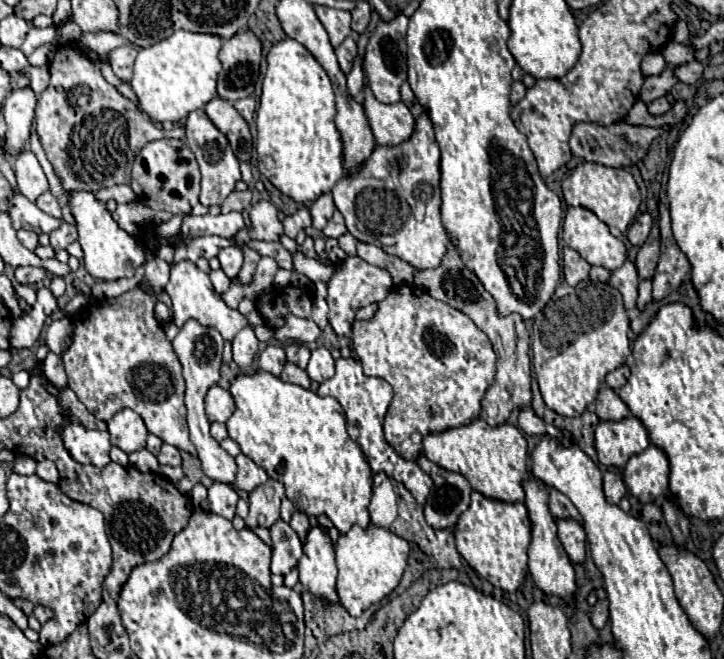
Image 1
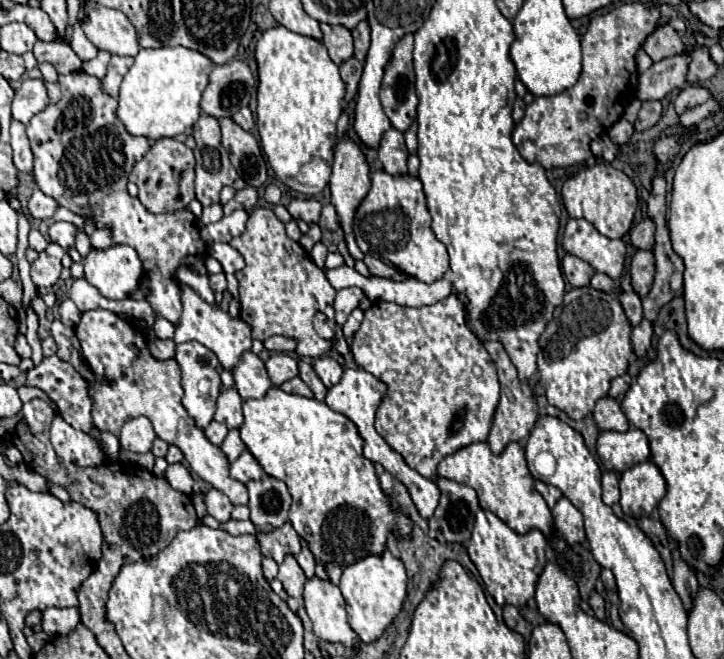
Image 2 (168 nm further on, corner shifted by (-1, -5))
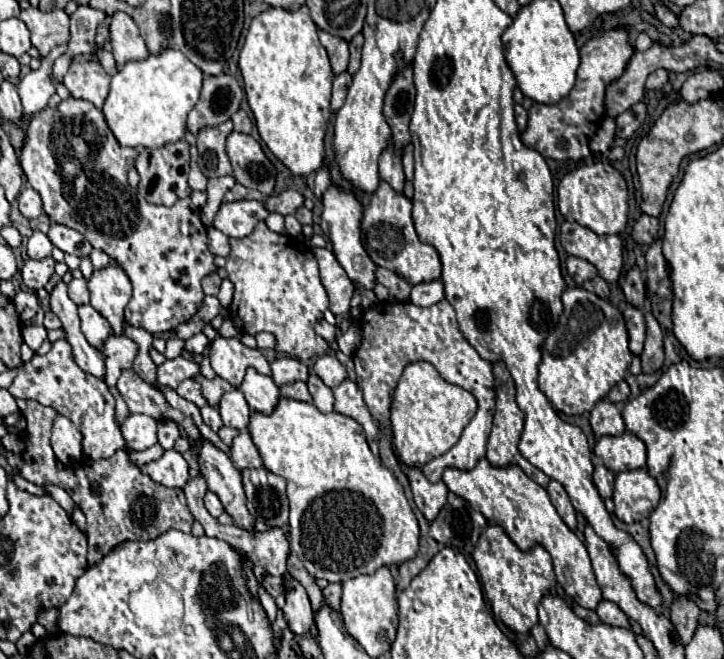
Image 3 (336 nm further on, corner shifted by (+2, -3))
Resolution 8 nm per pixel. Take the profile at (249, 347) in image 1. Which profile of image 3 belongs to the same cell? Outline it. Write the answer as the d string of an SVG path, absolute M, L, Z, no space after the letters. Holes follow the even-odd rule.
M249 369L241 387L239 387L251 407L251 411L263 413L263 415L271 415L273 409L277 407L281 395L279 395L279 387L273 383L271 377L259 375L257 371Z

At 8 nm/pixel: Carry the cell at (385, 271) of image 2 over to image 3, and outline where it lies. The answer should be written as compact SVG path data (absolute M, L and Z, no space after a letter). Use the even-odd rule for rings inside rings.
M377 269L377 281L383 287L387 287L391 299L395 299L395 301L409 301L411 285L403 277L399 277L397 273L393 273L389 269Z

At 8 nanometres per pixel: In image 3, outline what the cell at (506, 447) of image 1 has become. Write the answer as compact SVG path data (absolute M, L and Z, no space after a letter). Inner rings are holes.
M481 459L477 467L471 471L445 469L443 481L451 493L465 499L475 511L483 513L489 525L501 525L503 531L509 535L509 539L521 551L529 551L533 545L541 545L543 549L547 549L553 557L557 581L565 589L565 593L581 607L587 609L597 607L597 603L603 597L591 569L589 553L583 541L557 515L545 487L531 481L517 465L497 469L491 467L487 459Z

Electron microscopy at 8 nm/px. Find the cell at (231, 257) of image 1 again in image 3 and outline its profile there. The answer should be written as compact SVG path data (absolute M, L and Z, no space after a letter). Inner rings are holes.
M215 227L209 229L209 251L213 255L221 255L221 257L227 257L231 247L229 247L229 237L221 231L217 231Z

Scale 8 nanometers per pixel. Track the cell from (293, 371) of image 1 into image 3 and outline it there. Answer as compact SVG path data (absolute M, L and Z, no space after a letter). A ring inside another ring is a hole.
M289 383L289 385L281 387L281 395L287 399L297 399L297 401L305 401L305 403L311 401L311 395L309 395L305 383Z

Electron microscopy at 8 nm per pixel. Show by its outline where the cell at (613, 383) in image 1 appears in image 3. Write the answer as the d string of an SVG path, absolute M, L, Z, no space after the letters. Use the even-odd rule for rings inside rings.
M625 383L615 385L615 387L609 391L609 395L607 395L607 399L609 399L611 403L623 403L627 397L629 397L629 389L627 389Z

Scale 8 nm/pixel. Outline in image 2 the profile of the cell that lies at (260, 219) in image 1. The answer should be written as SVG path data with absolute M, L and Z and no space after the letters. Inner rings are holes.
M256 207L250 213L246 231L230 241L246 261L246 267L236 273L240 283L240 317L252 325L252 337L266 341L272 335L286 335L298 341L296 353L300 357L324 357L332 343L322 339L314 327L312 317L324 311L334 301L336 291L328 283L322 269L318 269L300 243L288 239L284 223L274 215L270 207Z

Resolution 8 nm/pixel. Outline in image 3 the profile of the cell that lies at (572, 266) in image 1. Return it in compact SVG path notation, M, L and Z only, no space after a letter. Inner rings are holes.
M569 257L569 259L567 259L567 271L569 271L569 275L575 279L575 283L577 283L579 287L581 287L583 281L593 279L593 277L597 275L595 265L591 265L589 261L579 259L579 257Z

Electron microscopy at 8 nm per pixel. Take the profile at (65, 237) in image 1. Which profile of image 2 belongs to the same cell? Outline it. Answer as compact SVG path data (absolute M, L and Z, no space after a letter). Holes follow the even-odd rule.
M50 243L40 257L32 263L30 275L32 281L38 289L50 289L58 279L60 279L60 271L62 271L62 257L66 255L68 249L60 247L58 243Z

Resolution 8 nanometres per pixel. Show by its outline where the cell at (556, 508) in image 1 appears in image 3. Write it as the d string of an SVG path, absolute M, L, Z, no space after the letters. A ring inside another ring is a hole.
M497 361L493 365L493 377L495 377L495 415L493 415L493 429L491 429L489 443L487 443L487 461L493 467L509 467L515 461L527 473L527 477L531 477L541 487L545 487L545 483L549 483L549 477L543 471L539 471L537 467L533 467L527 459L523 459L523 455L517 449L517 443L519 443L519 437L521 437L521 431L523 431L525 415L515 403L515 383L513 383L505 363Z

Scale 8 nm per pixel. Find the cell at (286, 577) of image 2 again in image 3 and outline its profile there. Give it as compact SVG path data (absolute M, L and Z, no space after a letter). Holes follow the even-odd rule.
M291 579L293 587L287 593L287 605L283 607L283 619L287 621L287 627L297 635L297 637L307 637L309 627L313 623L313 611L311 603L307 597L307 591L303 585L295 579Z

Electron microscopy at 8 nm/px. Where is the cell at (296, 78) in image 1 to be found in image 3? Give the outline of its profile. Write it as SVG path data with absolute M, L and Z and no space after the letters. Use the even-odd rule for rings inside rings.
M301 5L295 11L283 7L269 7L267 11L253 17L245 45L239 55L239 69L245 83L245 93L249 107L255 115L255 123L261 139L267 147L295 173L309 175L317 171L323 163L323 139L329 121L329 91L333 81L333 71L329 67L327 51L321 47L317 37L317 25L309 17L309 7Z

